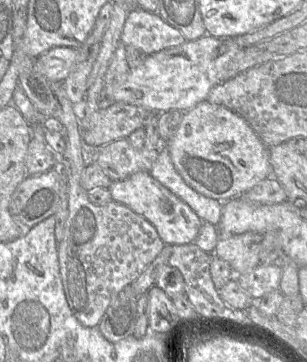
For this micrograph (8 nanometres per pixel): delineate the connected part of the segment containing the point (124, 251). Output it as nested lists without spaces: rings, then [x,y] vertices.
[[[25,58],[18,73],[18,86],[22,88],[35,110],[44,117],[57,119],[64,127],[65,150],[57,155],[57,166],[67,182],[68,217],[63,239],[57,245],[59,272],[69,308],[85,327],[97,327],[112,300],[125,286],[130,285],[161,252],[165,243],[154,226],[129,207],[111,200],[104,205],[94,205],[87,198],[80,179],[87,165],[86,146],[81,138],[78,119],[73,112],[73,103],[67,98],[62,82],[52,82],[35,70],[36,58]]]

